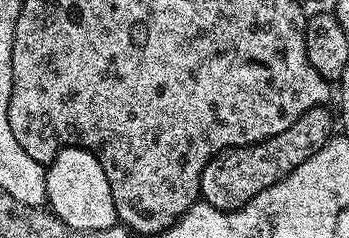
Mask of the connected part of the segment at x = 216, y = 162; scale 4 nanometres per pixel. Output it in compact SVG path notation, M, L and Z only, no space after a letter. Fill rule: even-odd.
M318 106L305 112L301 120L289 124L285 132L277 132L277 136L269 136L263 142L254 142L252 146L236 146L234 150L211 158L201 172L199 193L202 201L218 210L239 210L246 202L253 200L257 192L265 192L265 188L289 176L289 172L293 172L297 164L305 164L305 160L309 160L309 156L325 146L333 136L333 114L329 111L330 109Z

